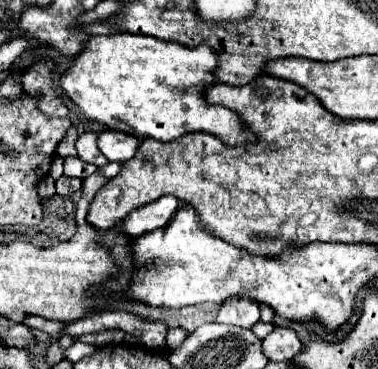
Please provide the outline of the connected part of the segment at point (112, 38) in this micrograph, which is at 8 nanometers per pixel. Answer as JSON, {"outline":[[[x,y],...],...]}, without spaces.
{"outline":[[[131,33],[97,35],[85,43],[81,53],[73,59],[71,67],[61,75],[59,87],[81,109],[87,121],[101,123],[109,129],[117,129],[135,135],[139,139],[151,137],[157,141],[173,141],[191,131],[205,131],[221,137],[229,145],[255,141],[253,133],[245,129],[245,125],[239,121],[239,117],[233,111],[205,103],[203,89],[215,83],[213,77],[215,67],[217,67],[217,57],[213,49],[209,49],[207,45],[185,47],[175,41],[163,41],[151,35],[131,35]]]}

